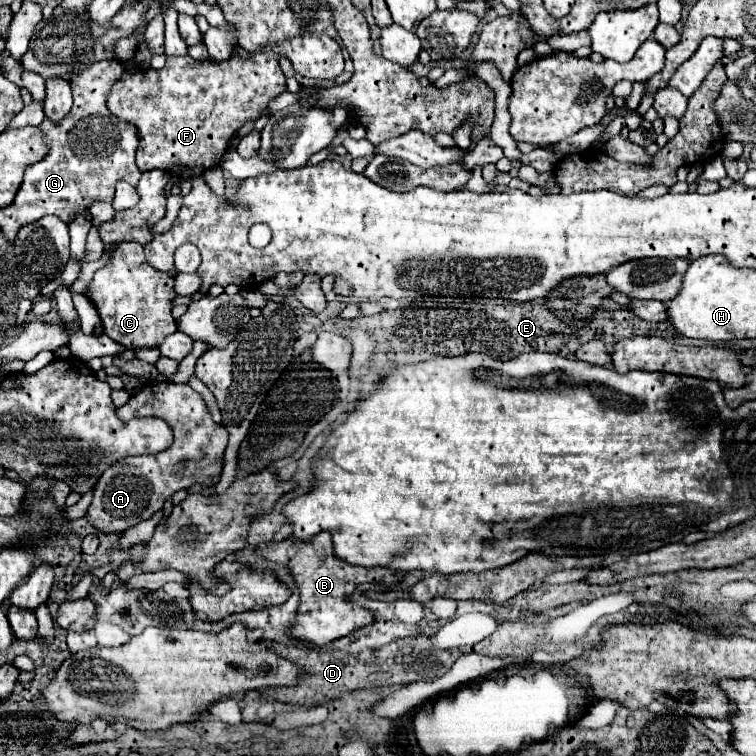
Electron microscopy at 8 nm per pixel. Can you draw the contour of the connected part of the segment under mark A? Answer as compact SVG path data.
M149 383L117 411L123 422L134 417L163 417L163 421L173 429L175 441L161 453L127 457L103 473L87 509L87 519L95 529L103 533L123 533L129 527L151 519L153 513L163 509L163 503L173 493L189 489L195 483L215 485L219 481L223 451L227 447L227 431L211 419L203 397L189 385Z

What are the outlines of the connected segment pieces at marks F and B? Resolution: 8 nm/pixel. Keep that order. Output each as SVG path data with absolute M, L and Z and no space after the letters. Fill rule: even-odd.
M297 35L285 39L283 43L275 43L261 53L253 53L249 59L233 57L229 61L195 61L191 57L167 57L163 69L139 69L137 73L123 73L121 81L117 81L107 97L109 111L127 119L139 129L139 149L137 149L137 167L141 171L161 169L173 175L193 177L203 171L217 167L221 163L223 153L229 147L231 137L247 123L257 121L263 113L269 113L269 101L287 91L285 75L279 67L279 55L289 57L298 74L315 79L335 79L343 71L343 55L337 41L327 35Z
M321 533L309 541L297 541L297 539L283 539L279 543L273 541L269 547L259 549L259 555L269 561L287 563L295 575L295 581L301 591L297 623L295 623L295 629L291 631L295 639L315 643L315 645L327 645L375 621L375 615L369 609L347 601L347 595L351 595L351 591L359 583L381 581L385 569L383 567L359 567L359 565L349 565L341 561L333 553L331 533Z

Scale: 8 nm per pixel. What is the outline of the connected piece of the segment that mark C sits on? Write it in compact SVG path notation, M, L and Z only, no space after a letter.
M121 243L113 251L109 265L95 273L87 297L97 307L105 335L127 349L159 347L167 335L177 331L177 321L171 315L173 299L177 297L173 275L155 271L147 263L139 243Z

